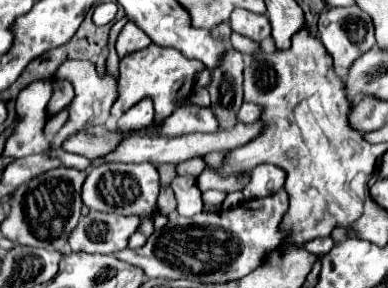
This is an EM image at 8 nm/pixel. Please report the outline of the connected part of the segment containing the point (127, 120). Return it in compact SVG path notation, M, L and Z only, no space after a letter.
M144 97L142 101L138 101L138 105L130 107L118 121L118 131L128 133L128 131L138 131L138 129L146 129L148 125L152 125L154 115L152 115L152 105L150 105L150 97Z

